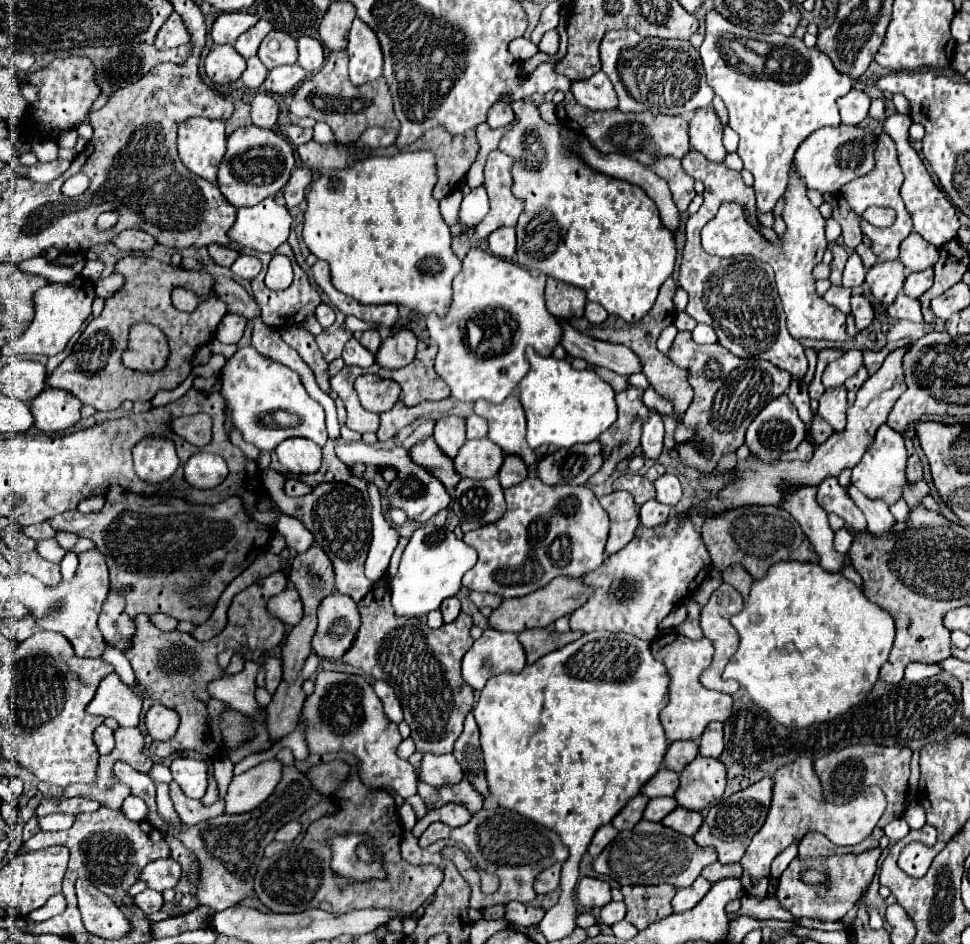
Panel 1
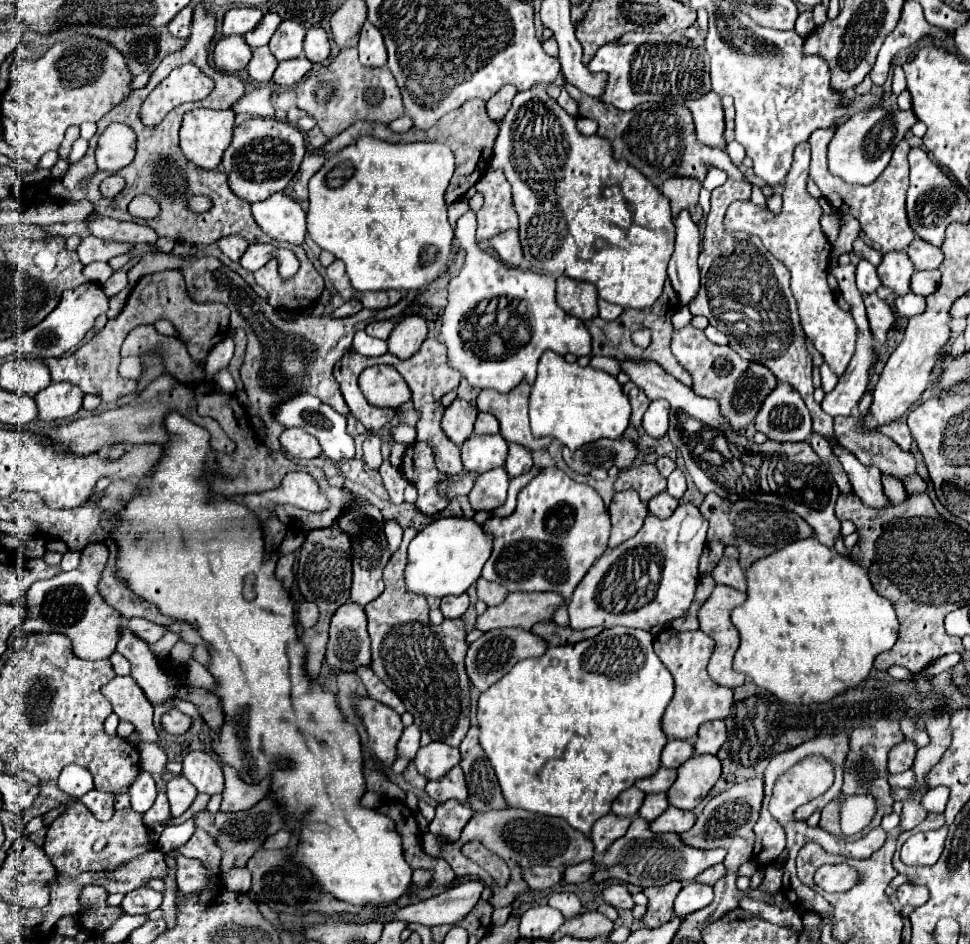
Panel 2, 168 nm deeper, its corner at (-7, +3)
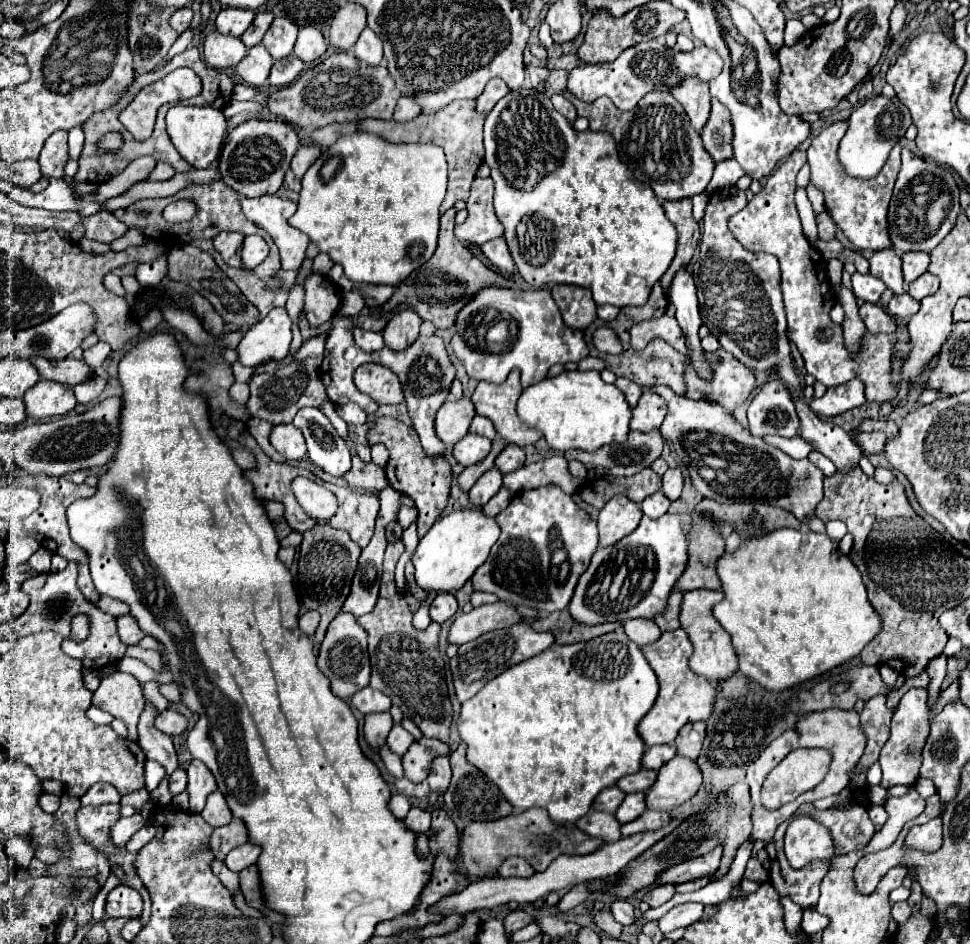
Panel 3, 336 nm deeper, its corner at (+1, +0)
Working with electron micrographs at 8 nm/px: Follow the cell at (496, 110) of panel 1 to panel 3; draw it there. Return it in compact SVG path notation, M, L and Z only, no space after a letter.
M492 79L492 81L488 81L484 93L476 99L476 109L478 109L480 113L492 111L492 107L494 107L508 91L510 91L510 89L506 87L506 83L504 83L502 79Z

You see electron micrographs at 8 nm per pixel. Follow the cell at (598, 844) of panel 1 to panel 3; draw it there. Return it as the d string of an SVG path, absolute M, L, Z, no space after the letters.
M590 811L586 813L578 823L576 827L580 831L584 831L586 835L590 837L596 837L596 839L602 839L604 843L614 843L616 839L620 839L620 823L614 815L610 813L600 813L600 811Z

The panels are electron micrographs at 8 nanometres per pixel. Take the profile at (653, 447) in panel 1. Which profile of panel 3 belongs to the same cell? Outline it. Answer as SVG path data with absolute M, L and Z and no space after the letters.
M644 391L638 405L632 409L632 421L630 429L636 431L654 431L662 425L666 417L666 403L660 399L660 395L652 391Z

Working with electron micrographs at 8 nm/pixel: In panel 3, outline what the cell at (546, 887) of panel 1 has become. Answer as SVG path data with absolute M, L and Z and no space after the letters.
M510 857L502 863L498 875L500 877L528 877L528 875L534 875L536 871L528 865L526 859L522 857Z

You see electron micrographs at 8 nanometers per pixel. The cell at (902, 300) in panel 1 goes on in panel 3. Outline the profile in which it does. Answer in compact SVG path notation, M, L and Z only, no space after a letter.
M908 293L894 295L892 301L888 303L888 311L900 319L910 319L914 313L918 313L918 309L920 309L920 303L912 299Z

